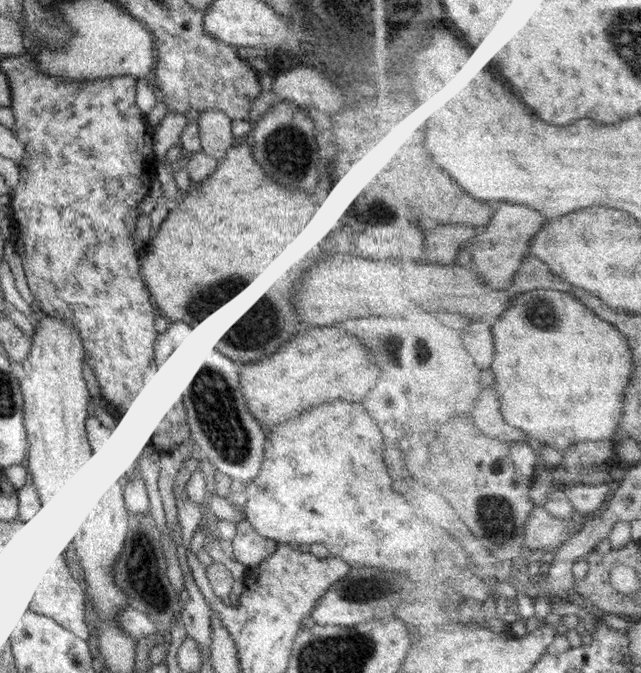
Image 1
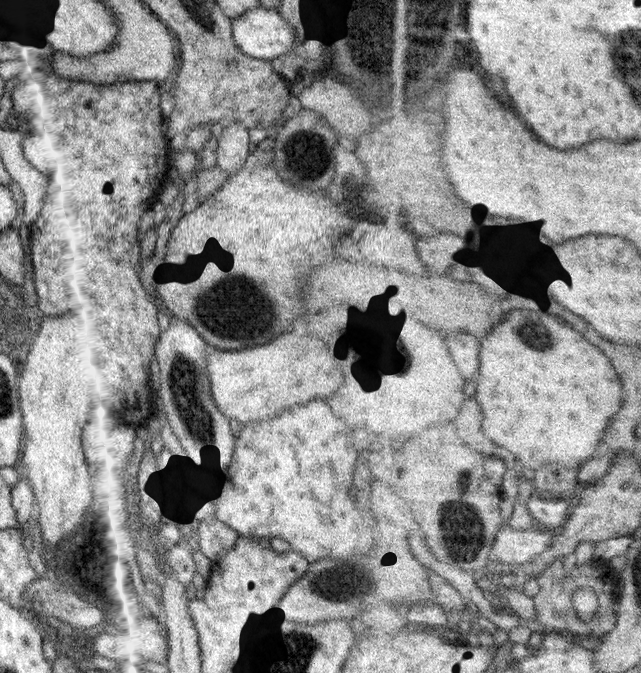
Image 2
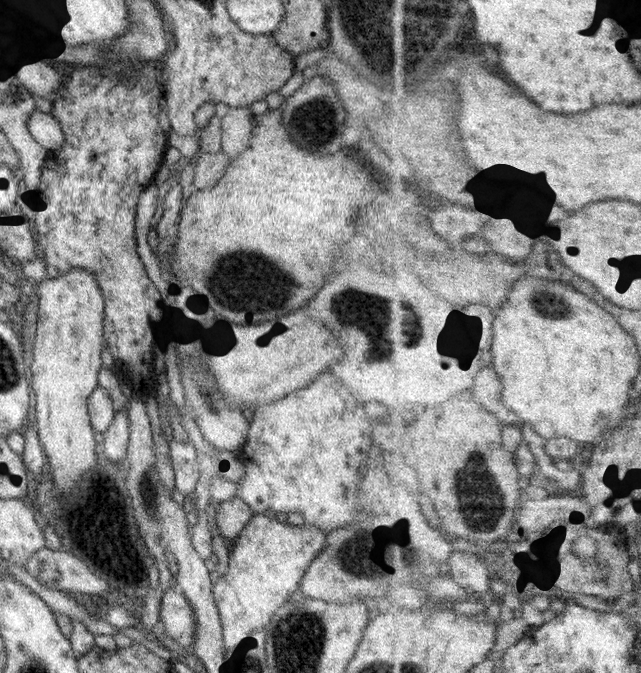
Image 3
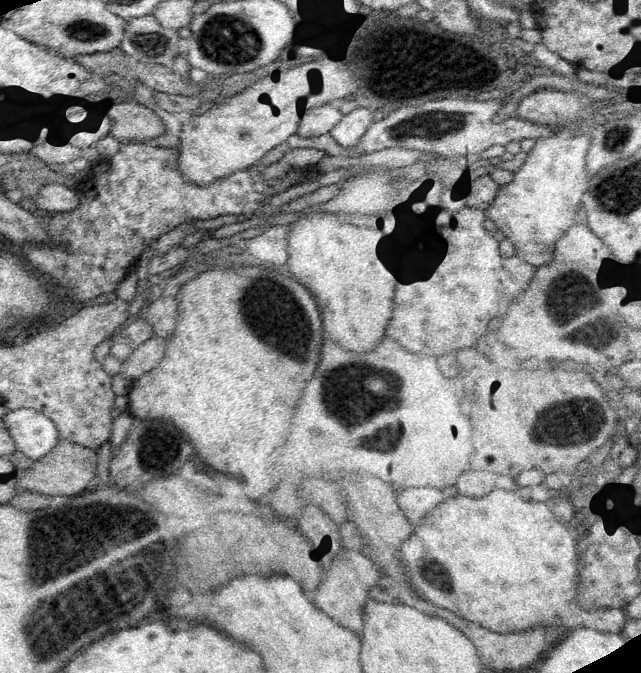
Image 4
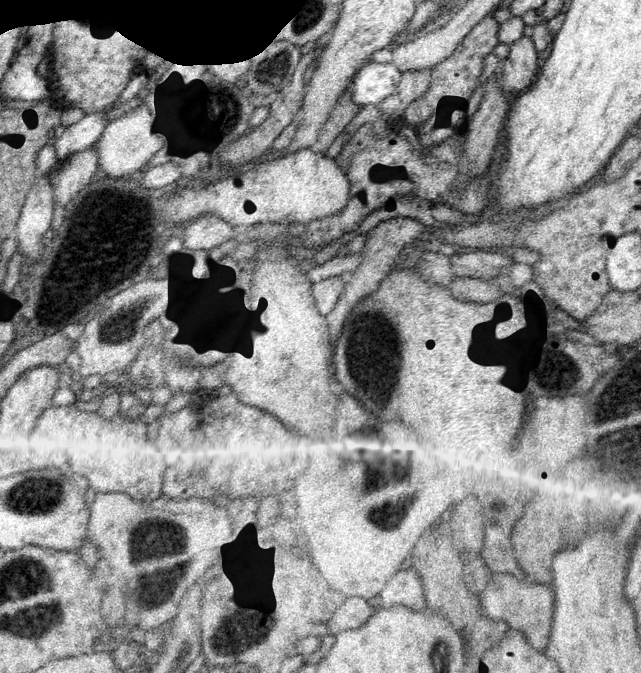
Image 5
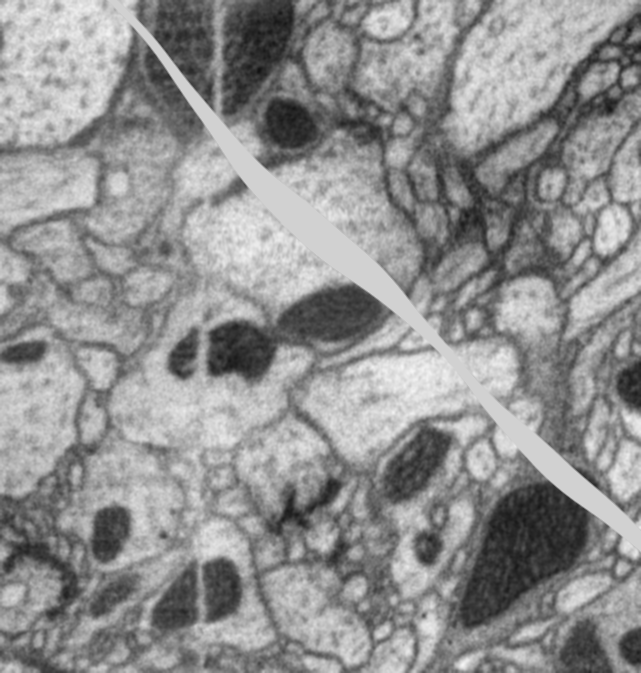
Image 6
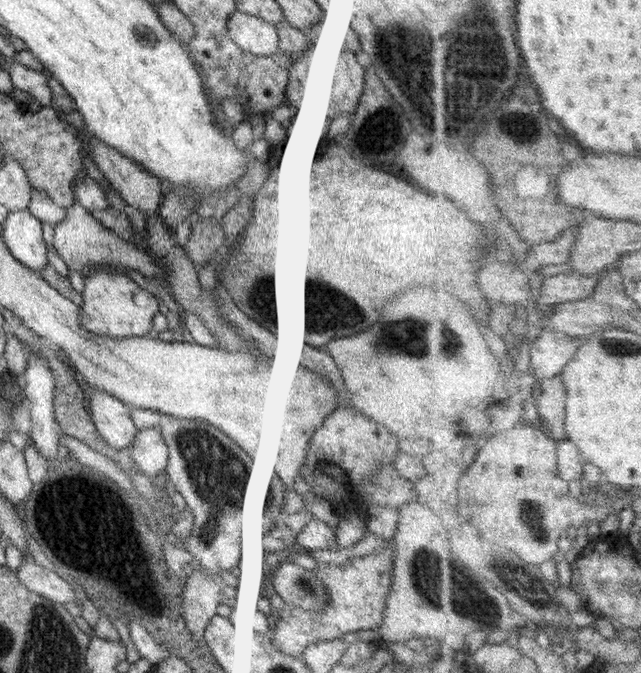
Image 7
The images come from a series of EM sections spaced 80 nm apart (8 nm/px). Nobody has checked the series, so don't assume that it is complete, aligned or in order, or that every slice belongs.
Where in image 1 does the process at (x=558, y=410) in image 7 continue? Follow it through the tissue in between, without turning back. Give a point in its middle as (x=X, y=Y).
(x=488, y=417)

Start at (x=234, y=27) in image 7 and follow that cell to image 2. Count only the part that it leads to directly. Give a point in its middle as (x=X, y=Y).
(x=263, y=34)

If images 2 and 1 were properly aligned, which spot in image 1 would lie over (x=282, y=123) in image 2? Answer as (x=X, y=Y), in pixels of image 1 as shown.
(x=262, y=111)

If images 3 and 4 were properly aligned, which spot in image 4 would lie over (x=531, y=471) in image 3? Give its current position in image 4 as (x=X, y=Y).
(x=569, y=478)

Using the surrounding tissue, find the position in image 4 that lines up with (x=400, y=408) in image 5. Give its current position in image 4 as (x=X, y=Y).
(x=293, y=379)

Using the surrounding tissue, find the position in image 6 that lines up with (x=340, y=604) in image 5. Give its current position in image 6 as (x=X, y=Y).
(x=109, y=433)

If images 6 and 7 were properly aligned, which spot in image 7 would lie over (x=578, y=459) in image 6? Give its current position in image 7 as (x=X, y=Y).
(x=65, y=467)

